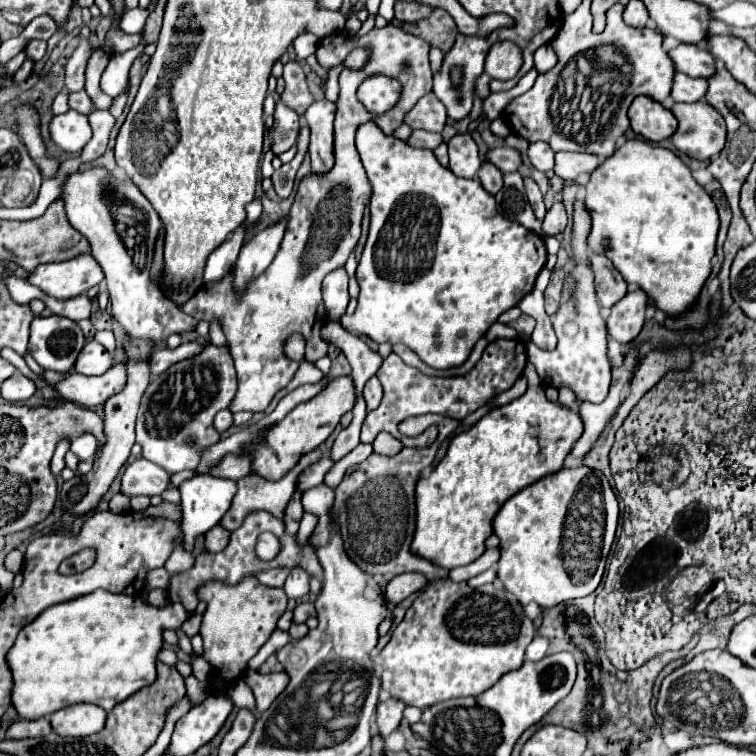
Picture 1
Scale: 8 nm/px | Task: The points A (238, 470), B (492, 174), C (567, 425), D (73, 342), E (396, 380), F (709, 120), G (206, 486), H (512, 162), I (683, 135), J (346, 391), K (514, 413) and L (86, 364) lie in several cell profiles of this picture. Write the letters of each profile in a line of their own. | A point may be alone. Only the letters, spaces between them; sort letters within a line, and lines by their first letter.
A
B
C K
D
E
F I
G
H
J
L

